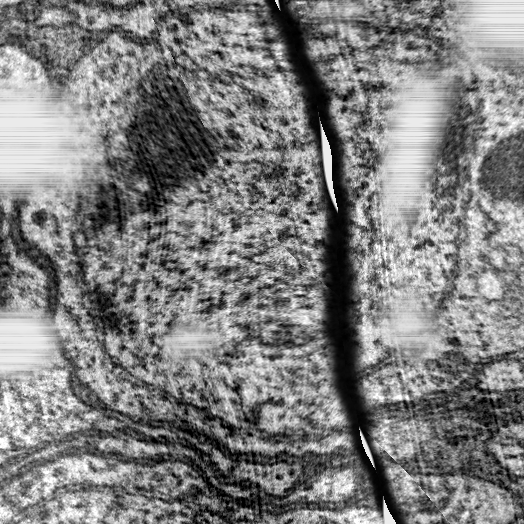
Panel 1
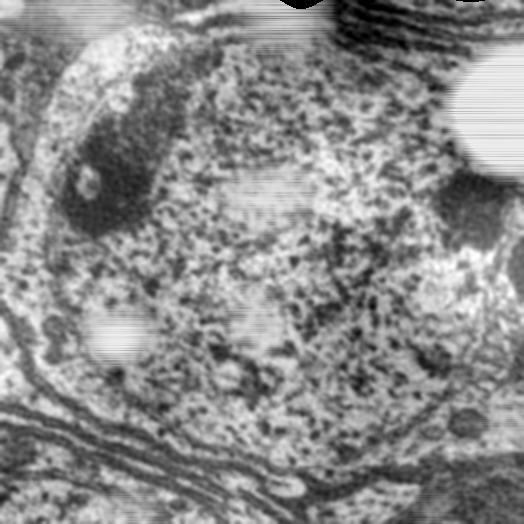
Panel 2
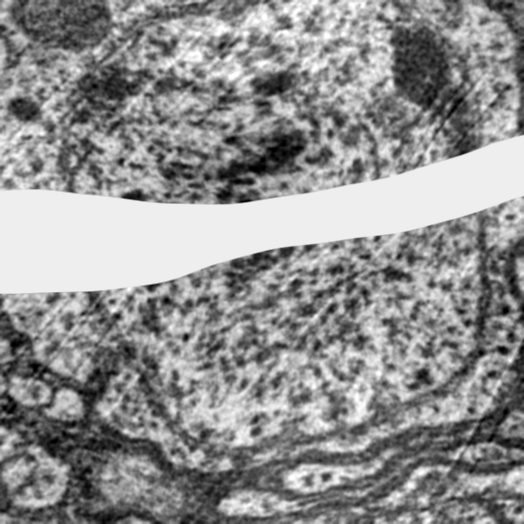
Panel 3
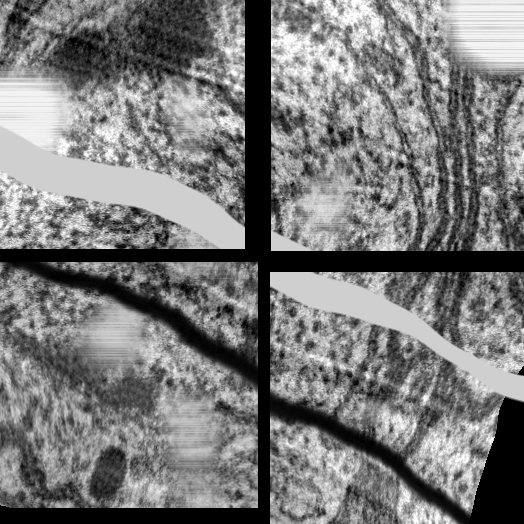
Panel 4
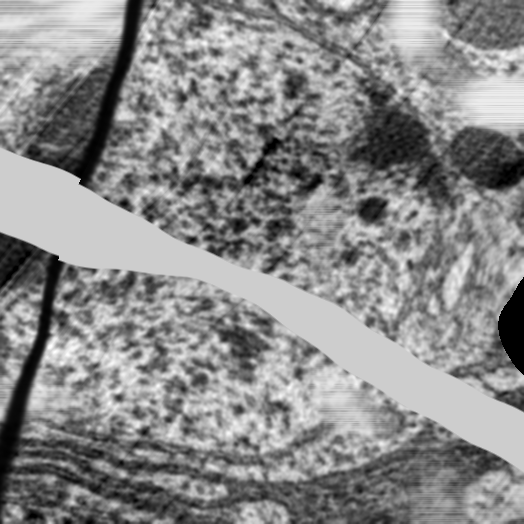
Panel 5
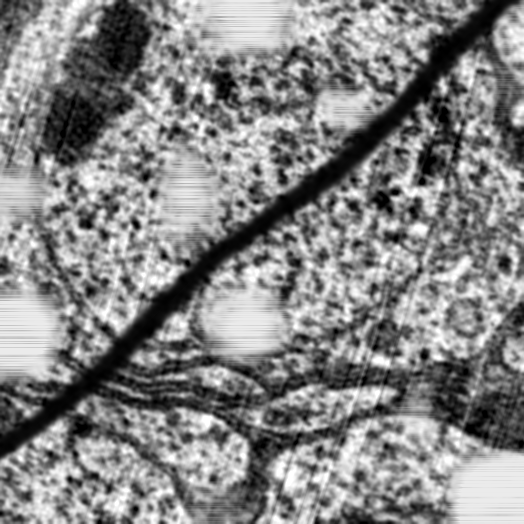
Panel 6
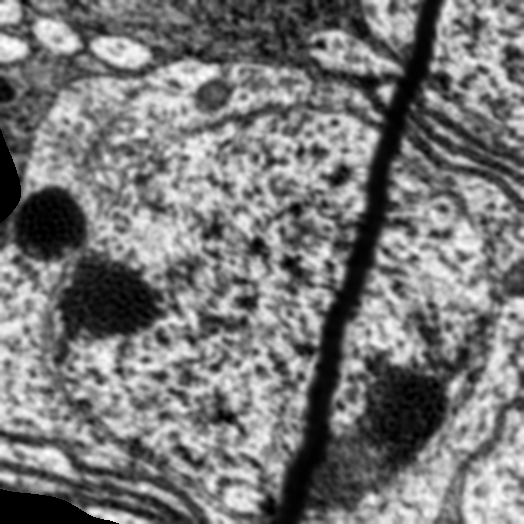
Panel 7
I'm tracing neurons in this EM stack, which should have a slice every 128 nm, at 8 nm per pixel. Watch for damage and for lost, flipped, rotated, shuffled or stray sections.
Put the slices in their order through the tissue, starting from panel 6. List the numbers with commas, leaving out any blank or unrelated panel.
6, 4, 2, 7, 5, 1, 3

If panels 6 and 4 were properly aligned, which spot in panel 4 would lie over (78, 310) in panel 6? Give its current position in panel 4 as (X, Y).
(385, 91)

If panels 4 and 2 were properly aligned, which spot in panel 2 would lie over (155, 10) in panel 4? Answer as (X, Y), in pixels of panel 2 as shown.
(89, 162)

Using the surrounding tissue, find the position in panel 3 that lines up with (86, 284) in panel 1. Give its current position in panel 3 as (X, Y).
(488, 283)

